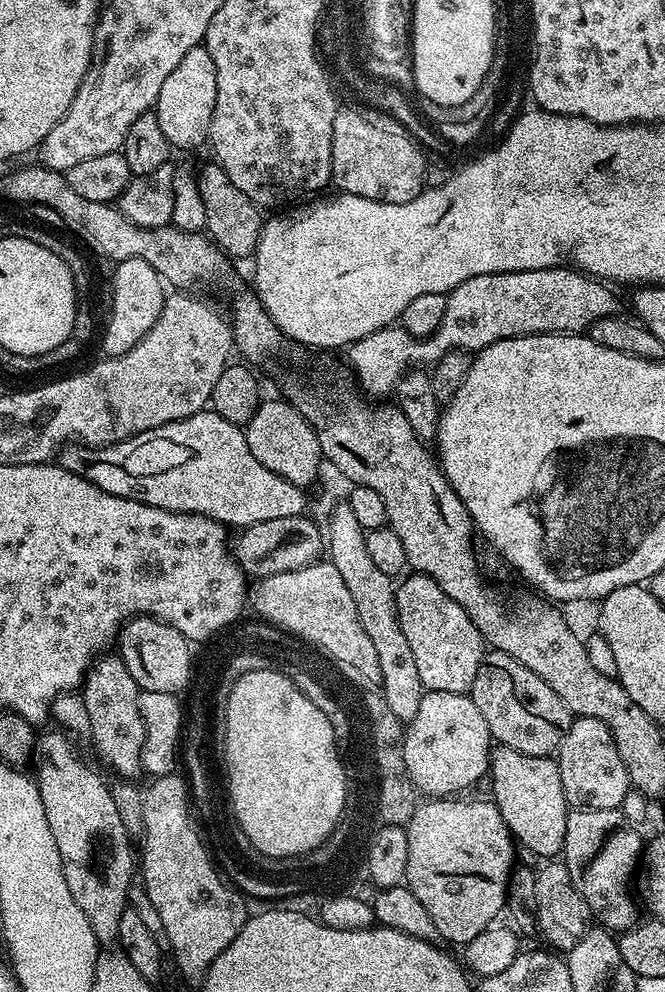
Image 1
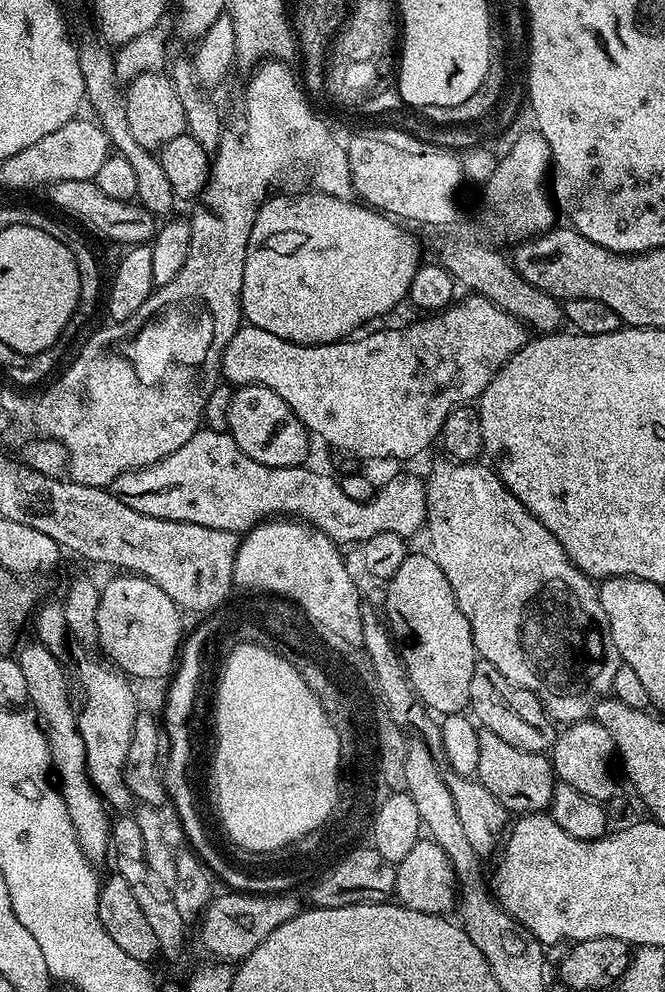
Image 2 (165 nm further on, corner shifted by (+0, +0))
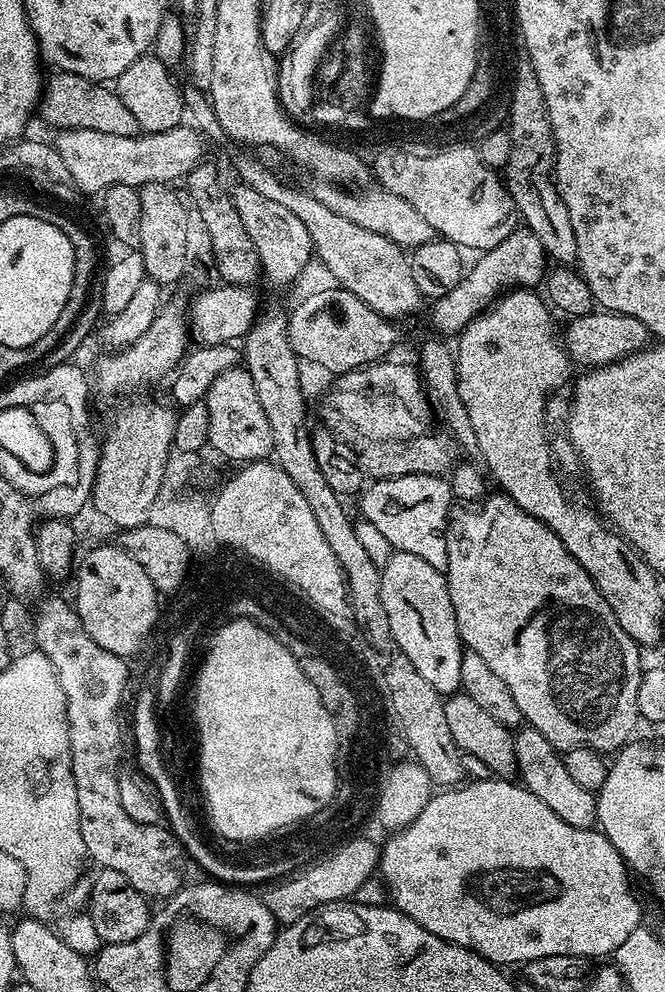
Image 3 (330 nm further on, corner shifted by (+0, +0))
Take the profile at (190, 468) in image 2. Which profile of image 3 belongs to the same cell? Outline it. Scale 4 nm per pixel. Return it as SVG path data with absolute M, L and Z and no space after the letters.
M402 474L398 478L373 479L359 493L359 500L359 515L378 526L392 549L418 554L422 562L430 562L430 566L441 570L447 569L446 534L454 497L452 485L444 476Z

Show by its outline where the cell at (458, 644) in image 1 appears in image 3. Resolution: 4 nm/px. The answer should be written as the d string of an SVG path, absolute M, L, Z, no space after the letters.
M393 551L391 558L381 567L380 577L382 607L386 609L386 619L390 621L390 634L394 642L398 642L402 654L410 658L417 674L434 686L436 692L459 693L462 658L466 649L460 642L445 573L430 566L430 562L422 562L418 554Z

